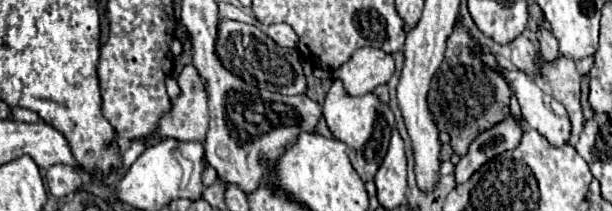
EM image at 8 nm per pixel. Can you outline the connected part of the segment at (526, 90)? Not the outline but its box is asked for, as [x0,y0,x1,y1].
[482,52,570,148]

